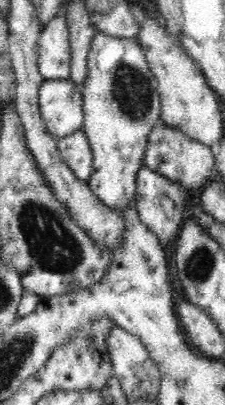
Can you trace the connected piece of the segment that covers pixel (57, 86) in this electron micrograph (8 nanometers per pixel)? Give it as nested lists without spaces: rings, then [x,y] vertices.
[[[44,80],[38,92],[40,117],[56,139],[72,135],[84,123],[83,92],[68,80]]]

